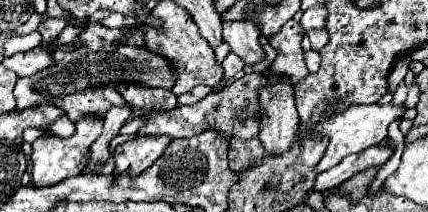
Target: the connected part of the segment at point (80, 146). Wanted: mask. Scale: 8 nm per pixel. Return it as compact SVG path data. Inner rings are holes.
M82 118L76 122L76 134L72 138L66 138L66 140L58 136L38 138L32 144L32 184L38 188L44 188L80 174L86 164L88 148L100 136L100 132L102 132L102 118Z

